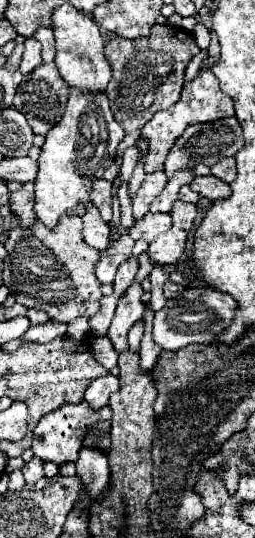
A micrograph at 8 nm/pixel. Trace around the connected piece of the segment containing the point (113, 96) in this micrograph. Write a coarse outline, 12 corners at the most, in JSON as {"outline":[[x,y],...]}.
{"outline":[[154,25],[106,43],[106,95],[126,131],[114,158],[156,111],[180,99],[192,33]]}

